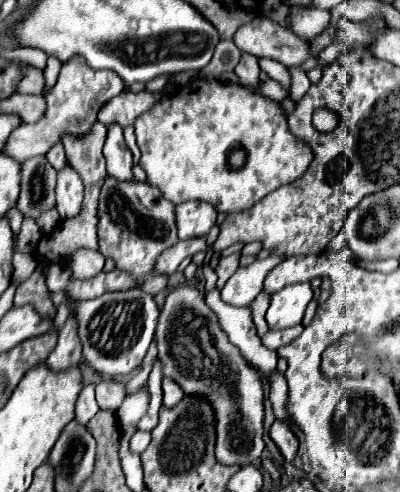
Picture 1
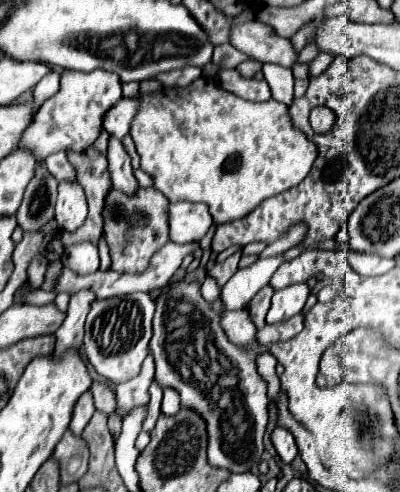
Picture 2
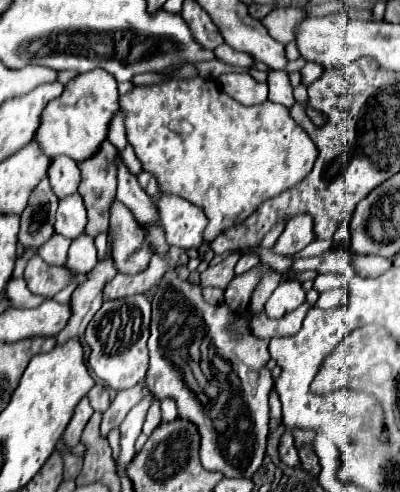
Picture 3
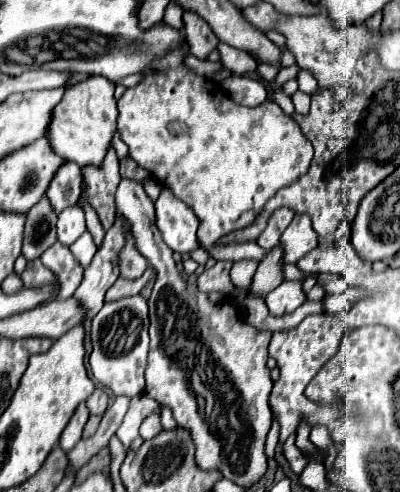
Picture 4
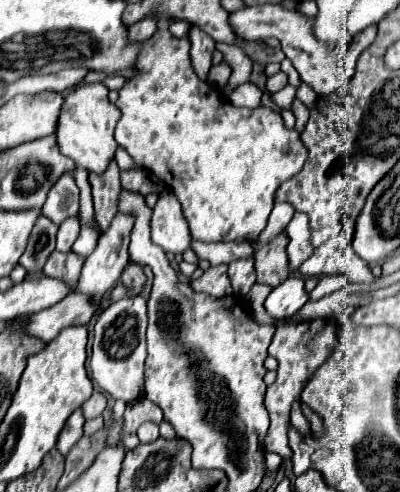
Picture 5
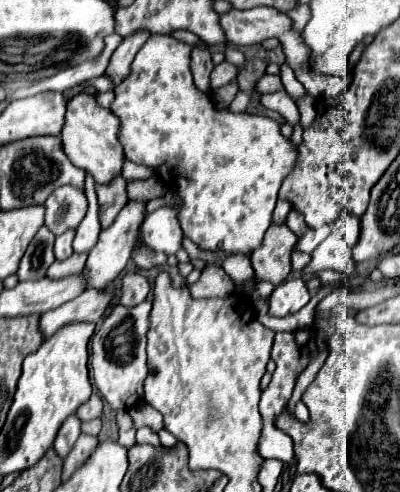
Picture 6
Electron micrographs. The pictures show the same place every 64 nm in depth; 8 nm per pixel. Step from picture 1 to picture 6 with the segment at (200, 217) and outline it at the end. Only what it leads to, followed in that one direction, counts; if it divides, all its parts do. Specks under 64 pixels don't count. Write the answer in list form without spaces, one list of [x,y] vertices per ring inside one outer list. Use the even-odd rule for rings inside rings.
[[[168,206],[146,216],[140,236],[142,242],[154,252],[164,252],[170,256],[182,248],[182,228],[176,212]]]

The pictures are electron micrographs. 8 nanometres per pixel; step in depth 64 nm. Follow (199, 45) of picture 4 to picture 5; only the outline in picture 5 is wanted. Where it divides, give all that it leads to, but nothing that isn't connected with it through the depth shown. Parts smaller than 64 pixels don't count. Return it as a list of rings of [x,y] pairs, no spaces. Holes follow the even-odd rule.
[[[190,28],[190,56],[192,56],[192,68],[198,74],[198,78],[204,82],[208,78],[208,70],[212,68],[212,52],[214,52],[214,42],[208,40],[198,28]]]

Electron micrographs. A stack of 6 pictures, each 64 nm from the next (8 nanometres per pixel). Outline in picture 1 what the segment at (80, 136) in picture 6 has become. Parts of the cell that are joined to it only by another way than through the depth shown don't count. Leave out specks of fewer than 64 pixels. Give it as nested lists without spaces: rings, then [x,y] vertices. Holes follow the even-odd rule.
[[[72,60],[68,64],[62,66],[56,88],[52,88],[52,92],[48,92],[46,98],[46,112],[44,116],[34,122],[34,124],[22,124],[8,140],[4,154],[24,162],[28,158],[34,156],[46,156],[48,150],[56,144],[62,142],[64,136],[76,136],[82,138],[86,134],[90,134],[92,124],[98,120],[98,110],[112,100],[114,96],[122,94],[124,90],[124,82],[120,80],[120,76],[116,76],[116,72],[108,72],[108,70],[92,70],[88,68],[82,60]]]

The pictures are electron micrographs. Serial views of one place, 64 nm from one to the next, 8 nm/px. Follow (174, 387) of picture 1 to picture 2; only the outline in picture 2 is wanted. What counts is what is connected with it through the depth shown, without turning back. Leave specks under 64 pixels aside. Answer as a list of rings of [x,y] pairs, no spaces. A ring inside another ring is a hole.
[[[170,388],[164,390],[164,400],[162,400],[162,412],[164,416],[174,416],[180,410],[180,396],[172,392]]]

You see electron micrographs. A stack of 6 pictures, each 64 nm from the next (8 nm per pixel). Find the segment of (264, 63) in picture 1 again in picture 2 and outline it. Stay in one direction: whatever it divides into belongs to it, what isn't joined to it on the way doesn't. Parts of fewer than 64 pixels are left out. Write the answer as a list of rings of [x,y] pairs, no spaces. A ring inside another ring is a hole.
[[[264,64],[262,72],[264,72],[264,78],[266,78],[268,86],[270,86],[272,100],[290,106],[292,100],[294,100],[292,70],[290,68],[280,68],[278,64]]]

